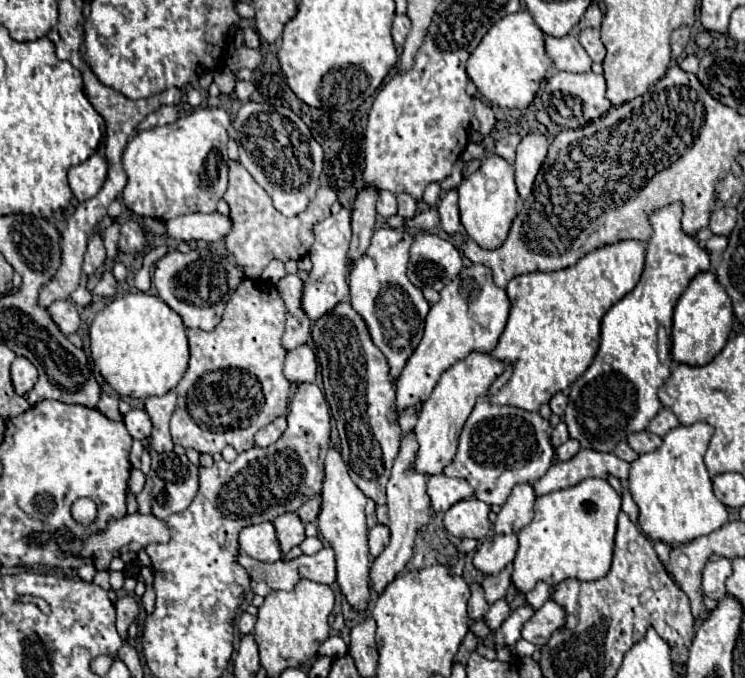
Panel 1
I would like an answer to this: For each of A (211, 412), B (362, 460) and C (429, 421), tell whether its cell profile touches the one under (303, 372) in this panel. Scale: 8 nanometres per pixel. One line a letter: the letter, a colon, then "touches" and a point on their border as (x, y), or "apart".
A: touches (283, 367)
B: touches (318, 366)
C: apart

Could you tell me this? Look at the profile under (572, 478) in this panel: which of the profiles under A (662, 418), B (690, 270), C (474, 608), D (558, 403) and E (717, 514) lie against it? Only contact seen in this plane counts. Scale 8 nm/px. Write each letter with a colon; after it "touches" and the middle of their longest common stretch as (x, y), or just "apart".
A: apart
B: touches (596, 450)
C: apart
D: apart
E: touches (628, 470)

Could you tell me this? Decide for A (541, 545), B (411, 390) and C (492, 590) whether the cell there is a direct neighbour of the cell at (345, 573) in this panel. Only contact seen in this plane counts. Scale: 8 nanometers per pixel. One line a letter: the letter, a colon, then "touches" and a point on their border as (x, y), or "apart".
A: apart
B: apart
C: apart

